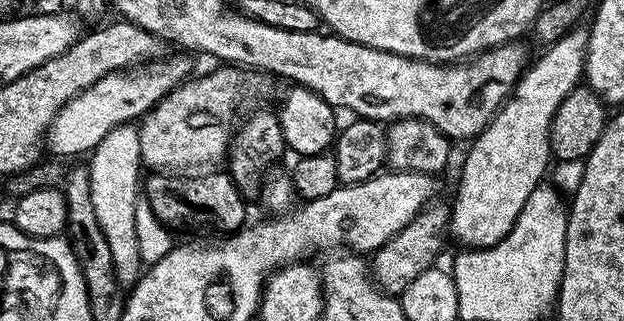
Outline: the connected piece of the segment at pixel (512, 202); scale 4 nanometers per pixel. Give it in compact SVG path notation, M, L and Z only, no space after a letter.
M578 27L548 46L542 52L545 54L521 74L512 95L489 126L472 138L470 145L473 146L461 165L457 198L451 201L449 211L448 232L461 247L472 251L498 245L515 227L519 211L523 211L523 203L527 203L531 191L546 180L551 165L549 132L552 120L563 99L582 84L588 45L588 32Z

